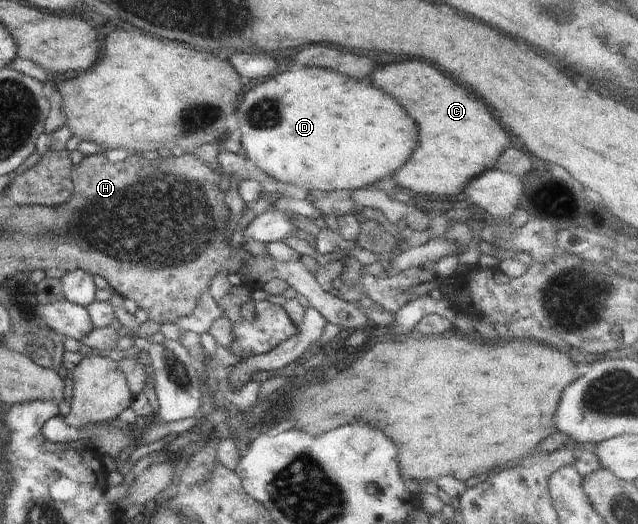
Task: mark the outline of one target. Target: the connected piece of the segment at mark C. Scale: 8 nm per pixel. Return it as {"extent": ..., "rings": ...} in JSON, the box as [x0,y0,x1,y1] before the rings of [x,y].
{"extent":[373,59,509,195],"rings":[[[405,59],[397,63],[389,63],[385,67],[379,67],[373,73],[375,87],[383,89],[391,97],[395,97],[407,113],[417,123],[417,147],[413,149],[413,157],[392,174],[391,179],[402,191],[414,191],[433,195],[457,195],[463,192],[467,185],[475,177],[485,171],[494,168],[497,157],[509,148],[509,137],[499,125],[499,121],[485,109],[485,101],[479,101],[471,89],[457,83],[453,77],[445,75],[435,65],[421,61],[421,59]]]}

